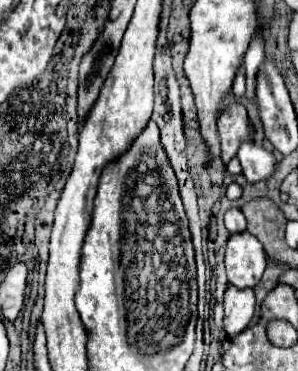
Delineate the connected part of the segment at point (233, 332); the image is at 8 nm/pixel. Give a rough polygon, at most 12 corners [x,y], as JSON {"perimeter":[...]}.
{"perimeter":[[251,288],[225,290],[223,330],[243,332],[255,310]]}

